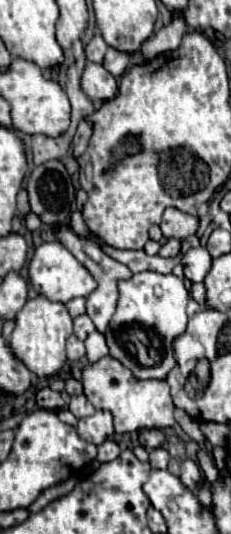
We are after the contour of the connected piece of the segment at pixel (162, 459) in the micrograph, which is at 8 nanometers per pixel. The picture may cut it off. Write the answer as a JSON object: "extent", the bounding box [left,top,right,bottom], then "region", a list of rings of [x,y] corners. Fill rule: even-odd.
{"extent":[150,448,170,468],"region":[[[156,448],[150,452],[150,466],[152,468],[166,468],[170,462],[170,454],[164,448]]]}

